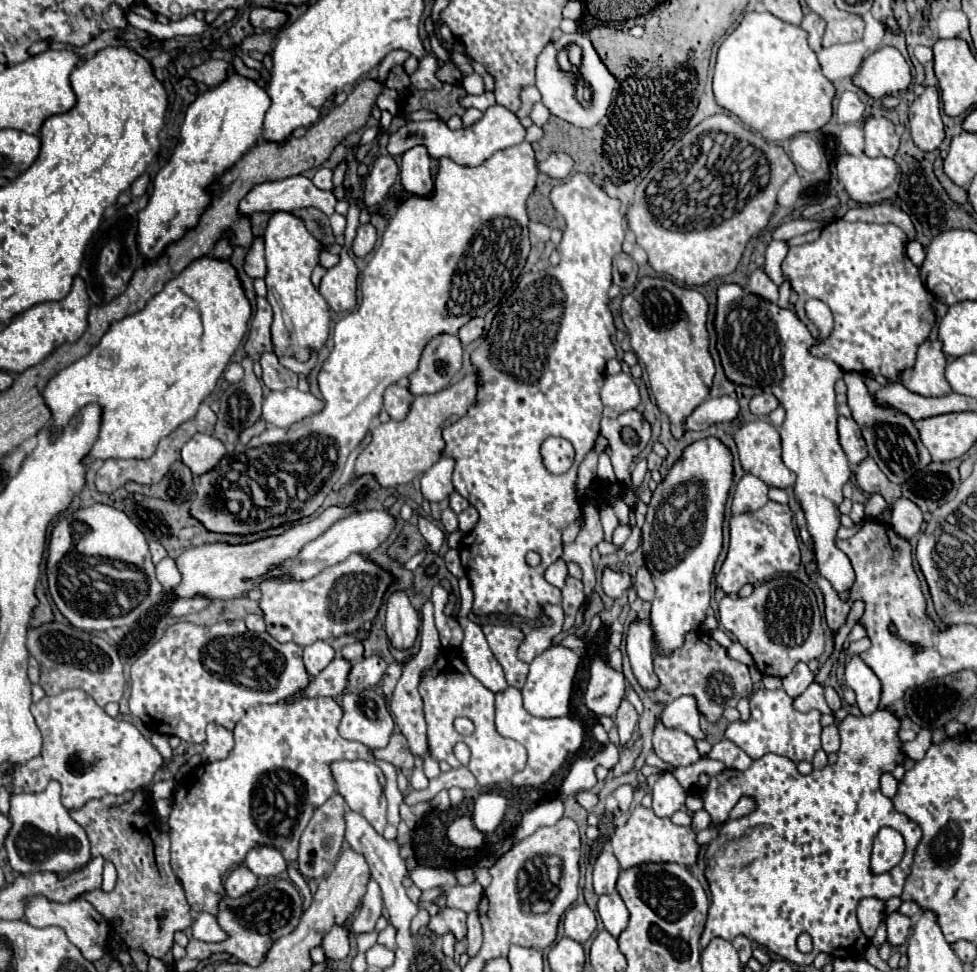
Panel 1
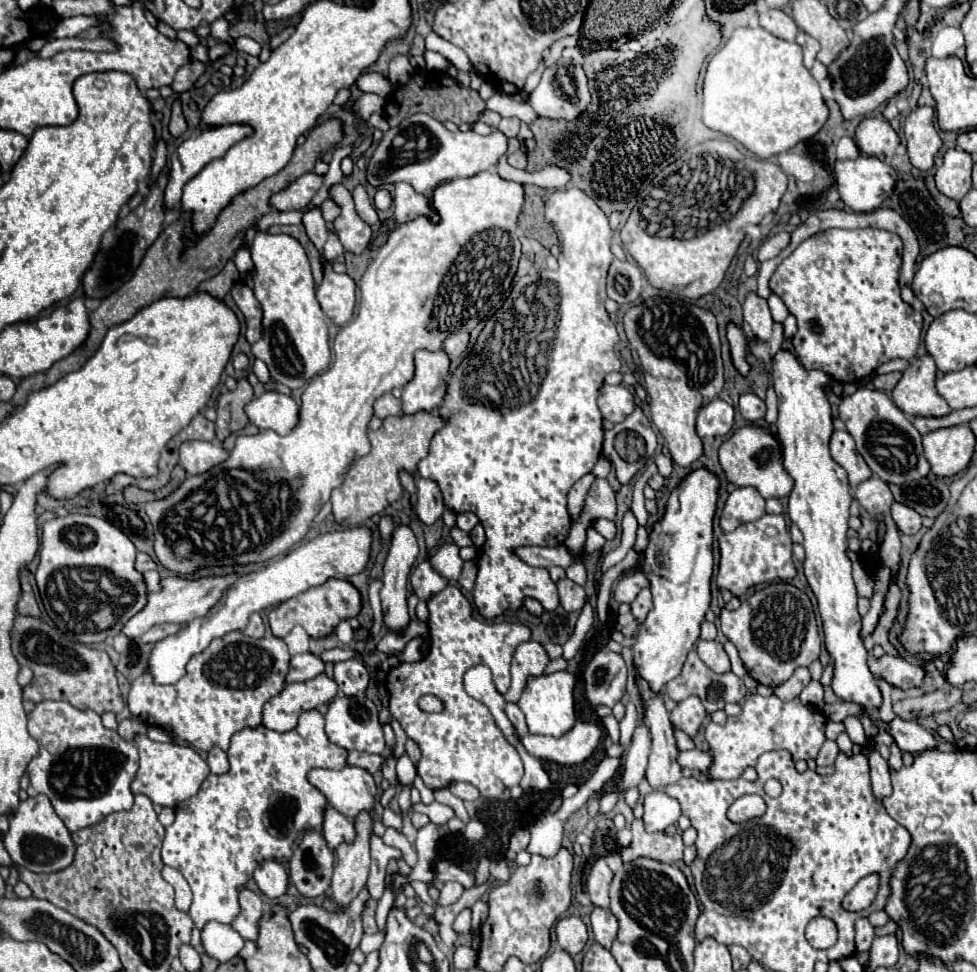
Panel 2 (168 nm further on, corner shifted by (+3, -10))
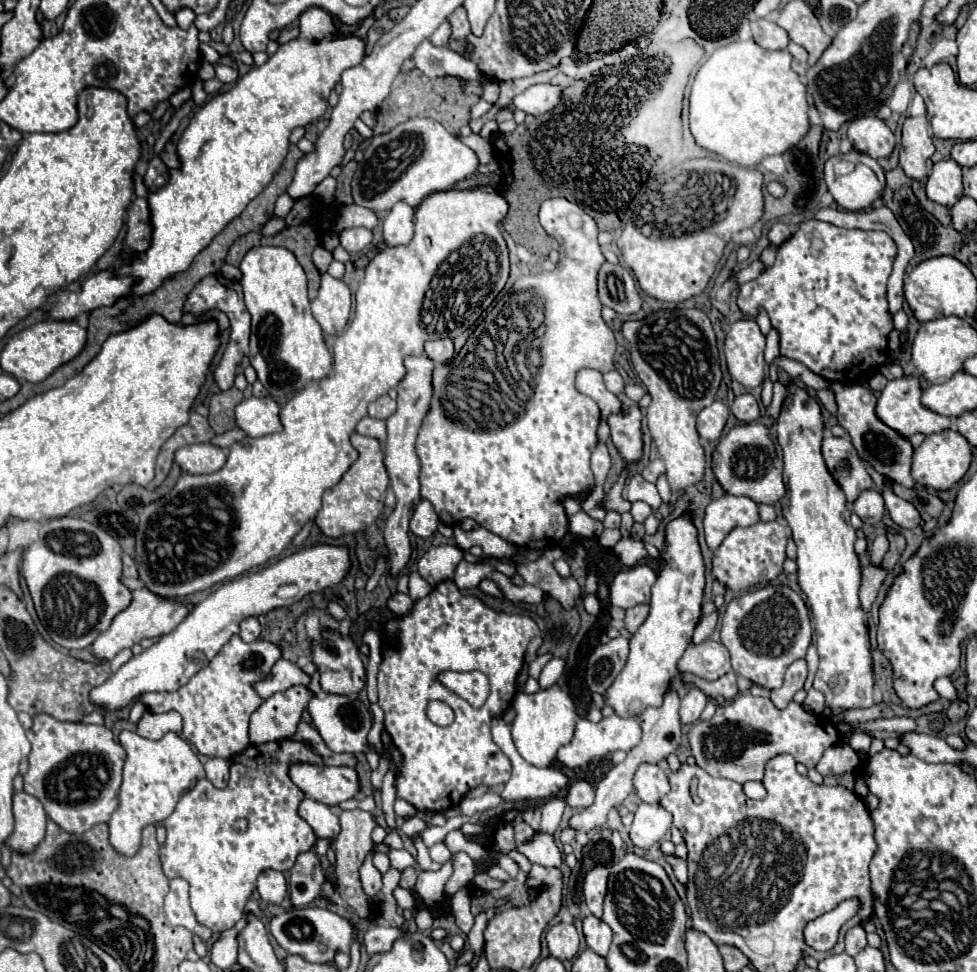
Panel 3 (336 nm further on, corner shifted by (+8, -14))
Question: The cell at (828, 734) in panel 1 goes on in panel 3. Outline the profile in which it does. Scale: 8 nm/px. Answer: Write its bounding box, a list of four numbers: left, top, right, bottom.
[816,742,860,776]

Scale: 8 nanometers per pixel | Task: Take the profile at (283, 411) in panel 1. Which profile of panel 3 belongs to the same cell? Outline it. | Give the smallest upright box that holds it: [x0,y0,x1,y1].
[234,396,282,438]

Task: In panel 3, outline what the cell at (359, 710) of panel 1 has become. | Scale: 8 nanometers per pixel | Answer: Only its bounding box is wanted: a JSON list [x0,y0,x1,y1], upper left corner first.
[308,694,378,770]

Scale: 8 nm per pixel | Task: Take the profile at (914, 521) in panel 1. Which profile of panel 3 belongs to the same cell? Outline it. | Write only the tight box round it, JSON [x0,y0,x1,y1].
[882,476,920,528]

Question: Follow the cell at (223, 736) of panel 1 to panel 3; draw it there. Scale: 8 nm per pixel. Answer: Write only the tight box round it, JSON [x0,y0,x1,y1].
[206,758,230,788]

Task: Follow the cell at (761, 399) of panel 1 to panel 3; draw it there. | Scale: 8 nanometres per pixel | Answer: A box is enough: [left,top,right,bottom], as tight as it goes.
[732,394,760,422]

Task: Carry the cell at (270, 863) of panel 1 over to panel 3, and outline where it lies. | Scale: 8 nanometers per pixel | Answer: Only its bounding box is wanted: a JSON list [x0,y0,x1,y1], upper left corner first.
[258,870,288,904]

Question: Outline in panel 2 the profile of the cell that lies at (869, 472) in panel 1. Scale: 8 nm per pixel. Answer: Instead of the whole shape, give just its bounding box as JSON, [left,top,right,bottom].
[853,476,893,516]

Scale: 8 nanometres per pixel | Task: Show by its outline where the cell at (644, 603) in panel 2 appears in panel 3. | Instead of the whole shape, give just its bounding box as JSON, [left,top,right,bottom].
[626,604,648,634]

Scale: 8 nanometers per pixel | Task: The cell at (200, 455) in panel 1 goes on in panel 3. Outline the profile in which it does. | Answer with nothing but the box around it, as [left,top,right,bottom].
[176,442,226,474]

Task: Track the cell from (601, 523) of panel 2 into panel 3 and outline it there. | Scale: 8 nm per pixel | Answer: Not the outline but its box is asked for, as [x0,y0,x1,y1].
[568,510,604,538]

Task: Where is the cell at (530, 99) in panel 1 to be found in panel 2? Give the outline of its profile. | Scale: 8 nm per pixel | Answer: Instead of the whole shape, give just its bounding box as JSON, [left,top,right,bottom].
[499,118,521,138]

